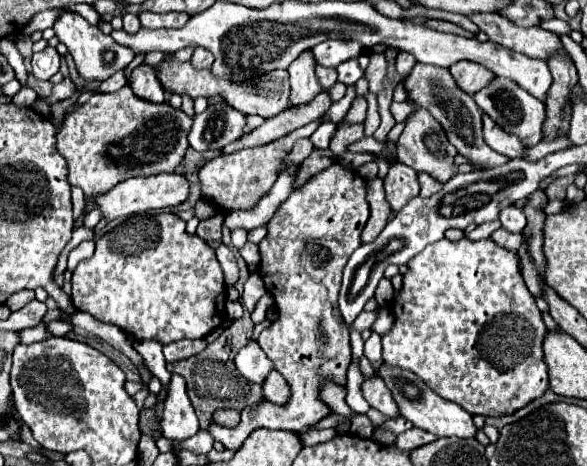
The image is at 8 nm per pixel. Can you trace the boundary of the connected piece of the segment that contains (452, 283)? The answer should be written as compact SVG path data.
M442 238L428 244L408 262L404 288L394 300L392 312L396 322L392 330L382 336L384 362L414 372L438 396L456 402L470 414L514 414L548 390L548 368L542 352L548 328L542 320L542 312L522 280L518 254L494 244L490 238L462 238L458 242Z

